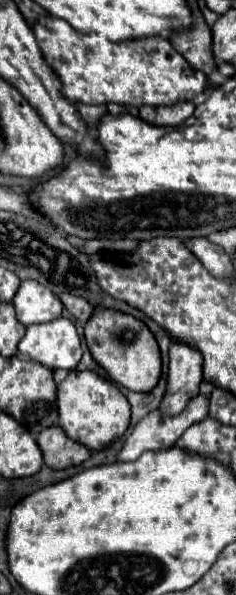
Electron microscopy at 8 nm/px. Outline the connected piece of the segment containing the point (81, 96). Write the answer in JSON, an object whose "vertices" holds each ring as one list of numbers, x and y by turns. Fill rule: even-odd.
{"vertices":[[45,16,37,26,33,26,39,50,51,70,61,80,61,92,71,102,85,104,133,104,133,106,169,106,179,100,195,100,207,86,207,76,193,70,185,58,169,44,167,38,139,38,137,42,109,42,97,34,79,34,65,20,55,16]]}

